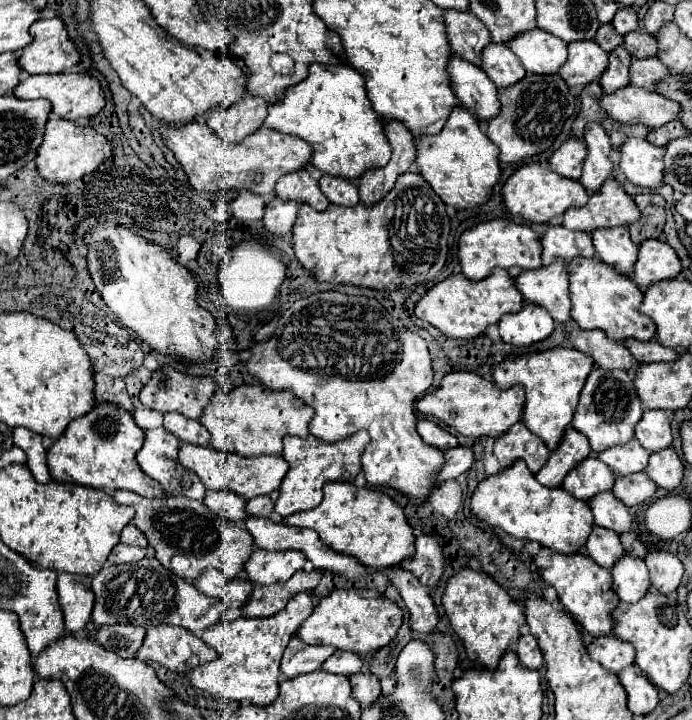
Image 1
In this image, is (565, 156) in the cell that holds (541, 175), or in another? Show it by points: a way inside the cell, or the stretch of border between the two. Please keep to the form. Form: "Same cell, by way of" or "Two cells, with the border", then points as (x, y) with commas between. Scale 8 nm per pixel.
Two cells, with the border (546, 163), (547, 166), (549, 166), (549, 168), (552, 171), (554, 171), (554, 173), (557, 173), (559, 176), (571, 180), (580, 180)

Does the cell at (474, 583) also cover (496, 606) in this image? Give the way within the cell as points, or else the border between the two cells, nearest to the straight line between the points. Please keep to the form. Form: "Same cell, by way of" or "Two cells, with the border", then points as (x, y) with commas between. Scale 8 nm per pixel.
Same cell, by way of (493, 595)

